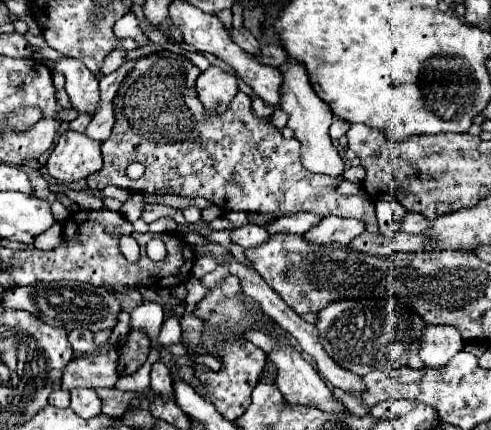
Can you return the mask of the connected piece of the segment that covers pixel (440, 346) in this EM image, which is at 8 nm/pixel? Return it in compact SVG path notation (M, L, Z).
M426 326L420 340L420 358L428 368L446 368L462 348L464 340L454 326Z

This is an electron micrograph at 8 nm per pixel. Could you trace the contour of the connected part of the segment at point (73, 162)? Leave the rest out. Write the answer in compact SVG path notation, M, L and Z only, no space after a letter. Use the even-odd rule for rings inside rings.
M66 130L54 146L46 170L62 184L78 182L102 168L100 142L90 140L86 134Z

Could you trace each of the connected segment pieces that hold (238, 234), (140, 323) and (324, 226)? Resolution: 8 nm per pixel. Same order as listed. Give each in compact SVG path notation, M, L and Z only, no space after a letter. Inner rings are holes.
M242 226L230 232L230 240L242 248L250 248L250 246L258 246L264 240L268 240L268 232L264 232L262 226Z
M144 302L140 306L134 308L132 312L132 320L130 320L130 328L142 328L148 332L152 344L158 342L158 334L160 334L160 326L164 320L164 310L160 304L156 302Z
M324 216L314 228L302 234L302 238L310 244L338 244L346 246L356 236L364 232L364 222L354 218L338 218L338 216Z

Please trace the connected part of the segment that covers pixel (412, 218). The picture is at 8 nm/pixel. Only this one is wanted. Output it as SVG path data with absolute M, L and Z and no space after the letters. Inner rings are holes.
M408 212L406 222L402 224L402 230L408 232L408 234L422 234L424 228L428 228L428 224L430 224L430 222L428 222L424 216L420 216L420 214L416 214L416 212Z

